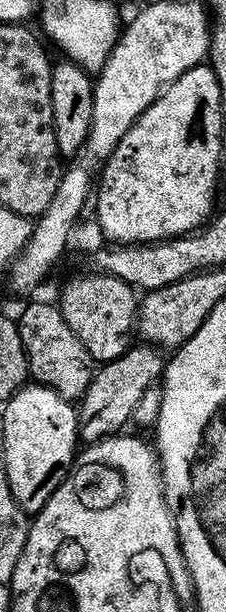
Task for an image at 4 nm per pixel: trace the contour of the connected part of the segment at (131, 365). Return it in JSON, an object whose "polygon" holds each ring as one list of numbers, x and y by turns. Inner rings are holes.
{"polygon":[[133,344,118,360,120,382,100,382,93,380,78,402,78,438,81,443,91,444,111,438,125,429,124,425,132,418,132,413,140,406,148,386,161,381,166,358,157,347,151,344]]}

